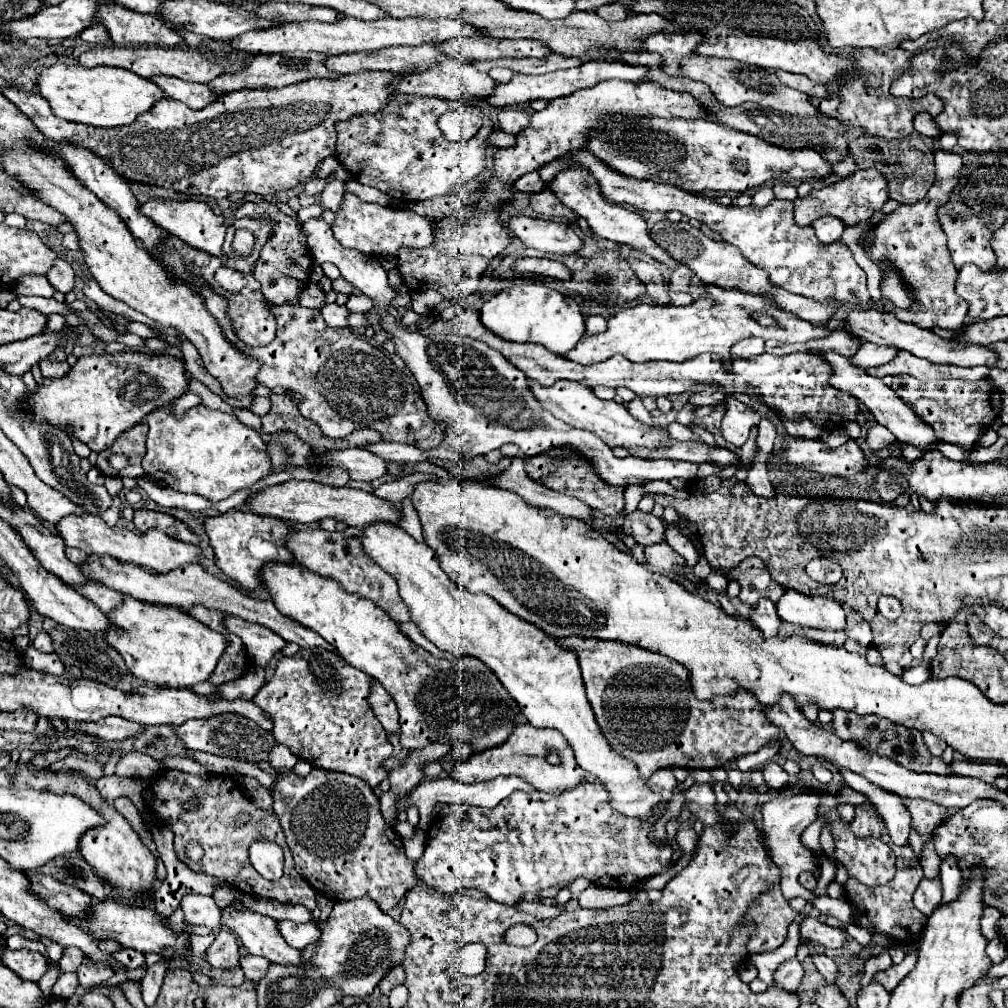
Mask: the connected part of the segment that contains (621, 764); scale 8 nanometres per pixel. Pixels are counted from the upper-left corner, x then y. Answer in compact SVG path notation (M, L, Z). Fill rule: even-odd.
M375 523L373 527L363 529L363 547L369 557L373 557L385 571L389 571L397 579L401 599L409 607L413 623L417 623L417 627L421 629L421 633L429 641L433 641L441 651L447 651L455 657L473 655L473 657L481 659L483 663L487 663L487 667L493 669L493 673L499 677L499 681L505 685L505 689L513 695L513 699L517 701L517 705L521 707L523 715L527 717L527 721L531 725L553 727L565 735L565 739L573 745L577 763L585 771L597 775L607 785L609 801L621 815L653 819L651 809L655 805L659 805L661 799L657 795L651 795L651 791L645 785L645 779L637 773L635 763L617 755L609 747L605 737L601 735L601 729L595 721L595 715L593 715L591 705L585 695L585 683L581 677L581 667L579 667L575 651L563 647L561 639L545 635L545 631L541 631L541 627L537 627L525 619L519 619L517 615L511 615L509 611L505 611L505 607L501 607L489 595L469 593L465 587L459 587L457 583L453 583L449 579L449 575L441 569L437 553L431 547L427 547L425 543L417 543L401 527L393 527L391 523Z

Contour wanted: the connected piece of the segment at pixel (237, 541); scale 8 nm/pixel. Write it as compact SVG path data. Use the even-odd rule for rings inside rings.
M231 509L225 515L209 517L205 521L205 531L207 531L211 547L215 551L217 565L221 567L221 571L227 577L231 577L233 581L237 581L243 589L263 587L263 581L261 581L263 563L261 563L261 559L257 559L257 557L253 557L249 553L249 541L251 539L257 537L257 539L273 541L275 547L277 547L277 559L275 561L279 561L279 563L295 563L293 553L285 545L285 539L291 535L291 529L289 529L287 521L283 521L283 519L275 519L275 517L267 517L267 515L257 515L257 513L251 513L251 511Z

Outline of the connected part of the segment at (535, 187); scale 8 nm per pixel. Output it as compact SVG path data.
M533 171L533 173L525 173L525 175L521 175L521 177L513 183L513 187L515 187L517 191L523 191L523 193L527 193L527 195L533 195L533 193L543 191L545 183L541 183L541 177Z

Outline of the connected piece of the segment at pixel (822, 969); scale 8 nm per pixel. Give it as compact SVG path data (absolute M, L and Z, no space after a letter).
M813 953L813 963L815 963L815 967L819 969L819 973L823 975L823 979L829 983L829 985L833 985L835 983L835 979L837 979L837 965L835 965L835 961L831 959L831 957L827 957L827 955L819 955L819 953Z

